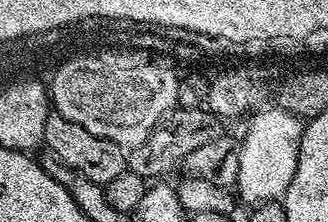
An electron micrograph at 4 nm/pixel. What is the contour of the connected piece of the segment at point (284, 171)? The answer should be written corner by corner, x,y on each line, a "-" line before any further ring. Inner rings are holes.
267,109
257,114
256,120
244,128
239,152
241,165
235,186
240,202
246,206
280,200
288,191
289,183
297,169
300,141
304,122
297,116
281,109

